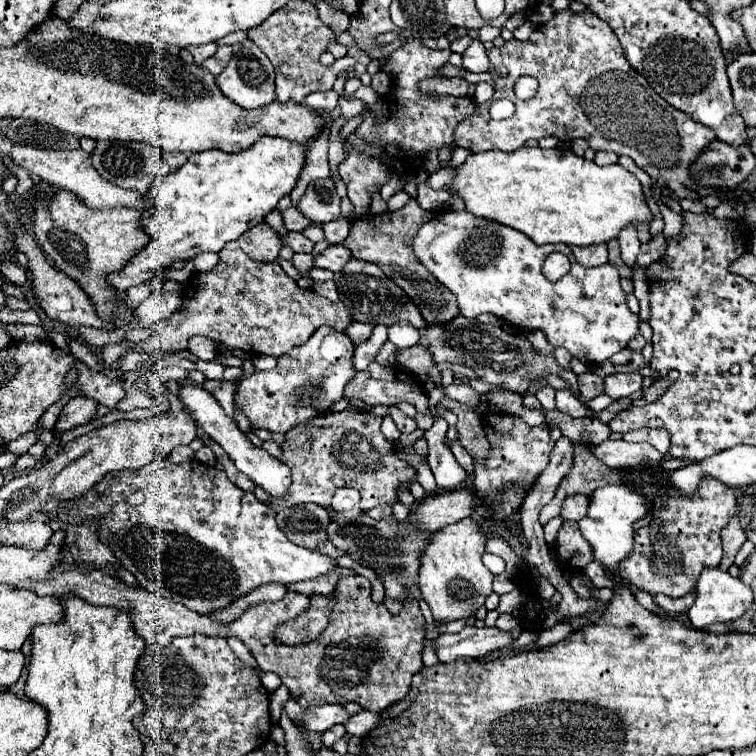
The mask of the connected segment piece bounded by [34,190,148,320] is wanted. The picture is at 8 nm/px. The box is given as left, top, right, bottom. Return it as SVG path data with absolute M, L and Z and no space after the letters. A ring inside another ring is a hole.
M58 190L48 198L34 204L34 234L40 248L54 260L54 268L76 280L96 304L98 314L108 320L114 310L114 300L122 294L114 292L106 284L106 274L120 270L126 260L146 246L148 238L142 232L138 220L140 212L120 206L118 210L90 210L84 202L78 202L74 194Z

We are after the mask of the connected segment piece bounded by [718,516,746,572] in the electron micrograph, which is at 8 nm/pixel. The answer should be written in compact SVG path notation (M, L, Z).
M734 516L728 524L726 524L726 528L722 530L722 544L724 544L724 558L722 558L722 562L720 562L720 570L728 570L732 564L734 564L734 556L736 556L736 552L740 550L740 546L746 542L746 534L744 534L744 530L740 528L740 522L738 522L738 518Z

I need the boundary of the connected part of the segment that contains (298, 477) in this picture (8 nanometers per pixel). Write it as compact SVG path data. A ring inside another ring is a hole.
M354 408L320 414L306 424L298 424L290 428L284 436L282 456L284 462L292 470L292 486L290 492L282 498L268 498L268 506L274 510L300 506L306 502L314 502L318 506L328 508L336 488L356 488L362 496L362 510L370 510L380 504L394 504L396 488L400 482L416 480L416 472L404 460L396 458L396 446L380 434L382 418L372 412L360 412Z

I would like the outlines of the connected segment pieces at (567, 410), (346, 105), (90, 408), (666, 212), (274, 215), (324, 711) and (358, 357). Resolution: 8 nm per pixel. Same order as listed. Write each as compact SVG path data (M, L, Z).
M556 396L556 408L572 418L596 418L596 414L592 414L592 410L588 410L576 396Z
M346 96L340 98L340 110L342 110L342 114L344 114L346 118L352 118L354 114L360 114L362 108L364 108L364 102L358 100L358 98L352 98L352 100L346 98Z
M84 396L72 398L62 410L62 414L56 422L56 430L62 434L64 430L86 424L96 416L96 410L98 410L98 402L94 402L92 398L84 398Z
M660 204L660 210L662 210L664 222L666 222L666 226L664 226L664 236L666 236L666 238L674 238L674 236L678 236L678 232L680 232L680 224L682 224L682 216L676 214L676 212L672 212L666 204Z
M276 208L271 211L264 219L264 221L270 225L273 229L277 231L277 233L281 236L286 234L288 230L284 228L284 224L282 222L281 212Z
M288 700L284 710L292 722L300 724L310 732L320 732L320 734L332 728L334 724L344 724L350 718L350 714L338 704L326 704L326 706L302 710L302 706L298 706L296 700Z
M378 324L378 326L374 328L372 336L370 336L366 342L362 342L362 344L356 346L356 350L354 350L354 368L356 368L356 370L366 370L366 366L376 358L378 350L382 348L382 344L384 344L386 340L388 340L388 338L386 338L386 326Z

